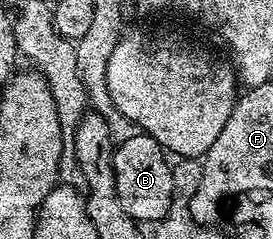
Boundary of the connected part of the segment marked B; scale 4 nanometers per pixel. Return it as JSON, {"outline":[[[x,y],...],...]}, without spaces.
{"outline":[[[146,134],[129,138],[124,144],[118,145],[115,149],[115,189],[119,195],[121,206],[125,206],[127,213],[136,222],[144,222],[143,220],[158,222],[164,220],[173,207],[175,187],[171,177],[172,165],[170,163],[167,164],[167,159],[169,159],[169,156],[165,149],[153,137]]]}

